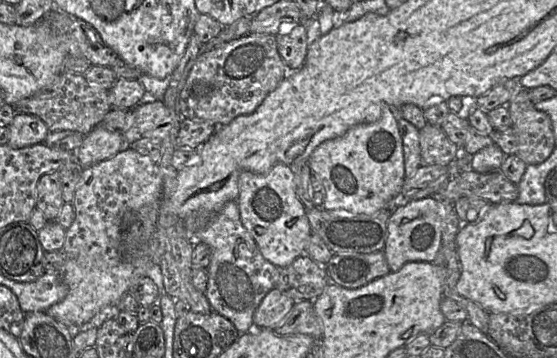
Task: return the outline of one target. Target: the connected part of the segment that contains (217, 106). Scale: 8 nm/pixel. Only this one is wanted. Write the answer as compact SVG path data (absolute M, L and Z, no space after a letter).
M246 34L198 55L179 97L179 114L214 125L228 124L239 115L254 112L286 75L287 66L278 52L275 36Z

